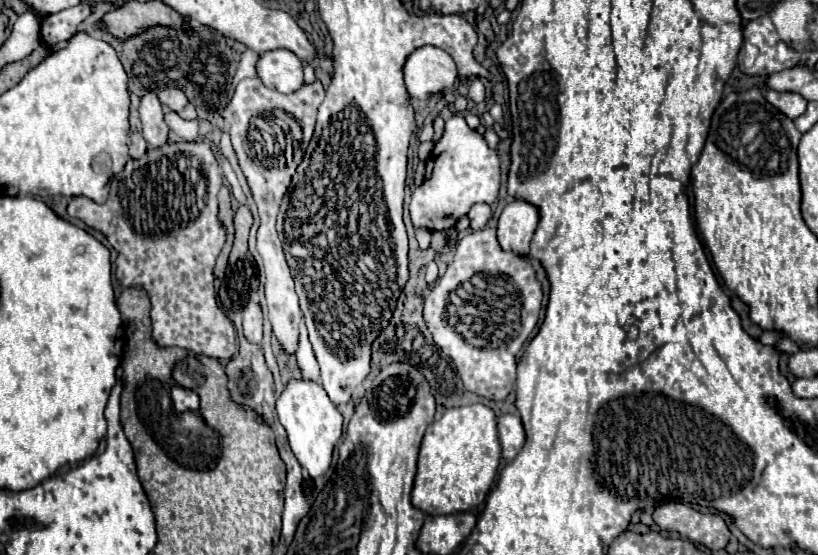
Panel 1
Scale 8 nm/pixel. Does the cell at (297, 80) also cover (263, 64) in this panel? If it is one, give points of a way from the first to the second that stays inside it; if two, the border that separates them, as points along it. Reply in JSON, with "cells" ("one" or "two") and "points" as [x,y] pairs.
{"cells":"one","points":[[280,70]]}

